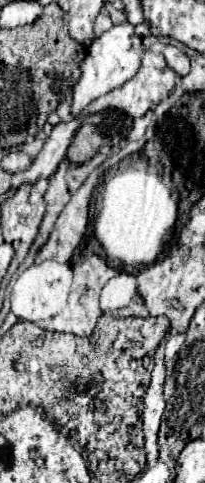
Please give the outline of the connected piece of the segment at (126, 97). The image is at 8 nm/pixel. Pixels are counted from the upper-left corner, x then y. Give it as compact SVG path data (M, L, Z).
M145 51L143 55L143 63L141 63L141 69L137 71L137 75L127 81L123 87L107 93L105 97L99 97L95 101L91 101L83 115L81 117L87 117L89 113L99 113L99 111L105 111L105 109L119 109L123 111L125 115L129 117L143 117L151 107L158 105L163 99L165 99L169 92L175 88L177 80L177 74L167 67L163 55L157 55L157 53L151 53L151 51Z

